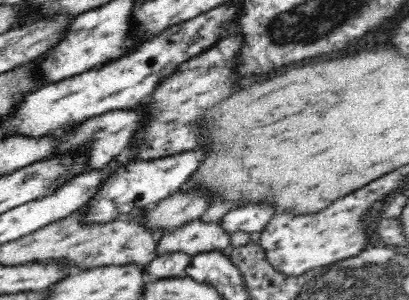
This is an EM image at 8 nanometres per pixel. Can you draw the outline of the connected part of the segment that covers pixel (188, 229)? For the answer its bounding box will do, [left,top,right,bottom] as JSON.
[157,218,231,256]

